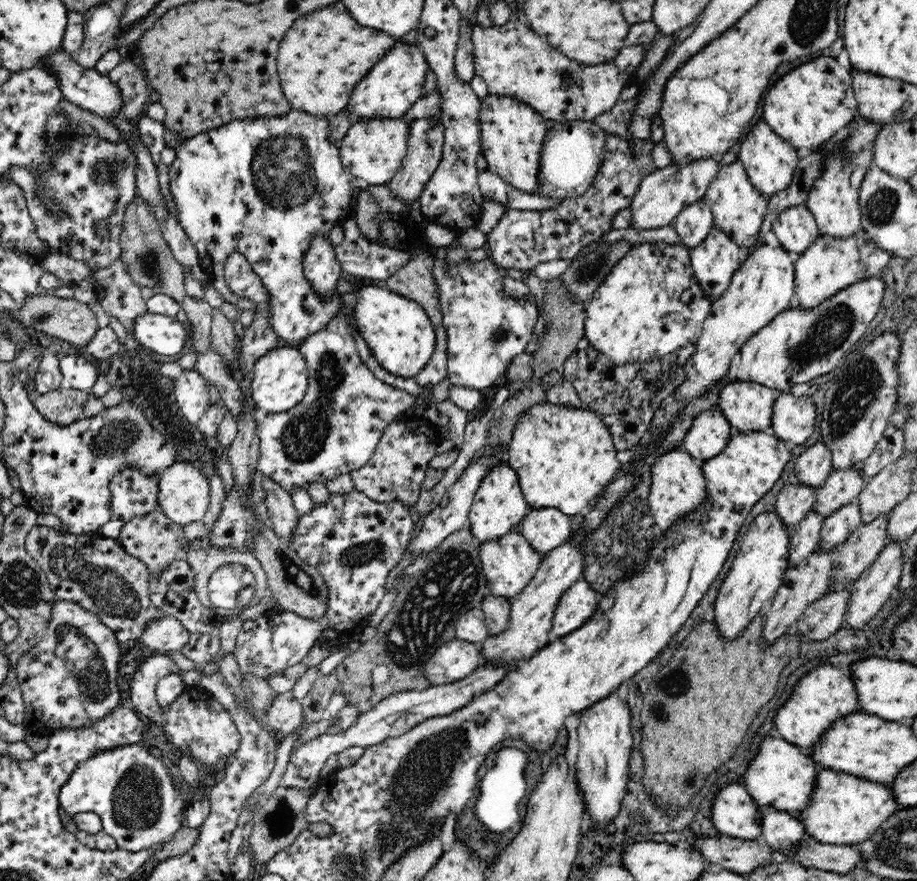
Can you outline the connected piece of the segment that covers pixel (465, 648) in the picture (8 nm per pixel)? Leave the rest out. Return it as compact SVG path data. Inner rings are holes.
M454 639L440 646L428 659L425 678L432 685L450 684L472 674L484 660L481 644Z

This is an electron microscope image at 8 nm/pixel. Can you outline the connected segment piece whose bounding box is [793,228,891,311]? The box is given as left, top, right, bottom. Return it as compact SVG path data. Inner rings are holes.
M864 229L847 239L819 236L806 252L794 258L794 301L800 309L815 309L848 288L851 284L870 277L881 278L881 272L888 266L891 254L878 248Z

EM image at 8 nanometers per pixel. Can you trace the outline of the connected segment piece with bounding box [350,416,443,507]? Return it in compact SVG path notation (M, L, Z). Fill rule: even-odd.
M414 416L408 422L392 421L384 430L377 443L372 458L358 470L350 473L355 490L363 492L366 497L378 503L400 501L412 507L420 496L420 484L428 471L428 462L436 454L436 447L443 442L438 424L428 424Z

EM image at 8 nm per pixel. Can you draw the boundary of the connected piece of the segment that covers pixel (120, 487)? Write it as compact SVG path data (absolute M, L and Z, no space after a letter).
M124 469L112 478L109 484L111 490L112 518L98 530L100 536L106 539L117 539L124 523L135 516L153 512L158 506L159 480L156 477L146 476L134 469Z

